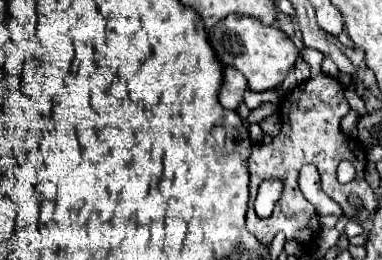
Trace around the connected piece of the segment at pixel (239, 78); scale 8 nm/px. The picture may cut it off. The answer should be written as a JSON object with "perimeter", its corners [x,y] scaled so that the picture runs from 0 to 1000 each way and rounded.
{"perimeter":[[[586,262],[586,308],[571,354],[576,400],[597,423],[618,423],[634,392],[639,346],[644,346],[644,300],[618,262]]]}

